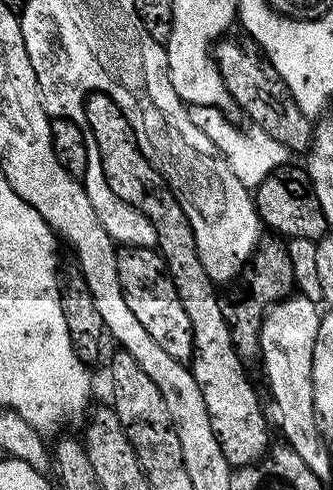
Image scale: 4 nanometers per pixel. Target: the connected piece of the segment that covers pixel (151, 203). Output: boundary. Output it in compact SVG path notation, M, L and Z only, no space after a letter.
M94 92L86 98L85 126L95 147L96 161L103 168L103 176L111 192L115 192L115 196L122 198L132 210L140 212L151 228L155 228L156 249L169 268L175 292L179 292L179 300L183 300L183 308L191 320L191 369L195 384L199 384L199 392L203 392L203 404L207 404L207 416L219 440L219 448L223 448L223 456L227 456L230 467L250 466L269 453L269 422L261 411L256 388L249 383L246 363L233 346L231 328L221 307L223 298L217 295L218 287L211 276L207 276L207 268L203 268L203 260L195 244L195 232L183 208L177 203L173 190L138 148L127 116L123 116L119 104L115 104L111 96Z

